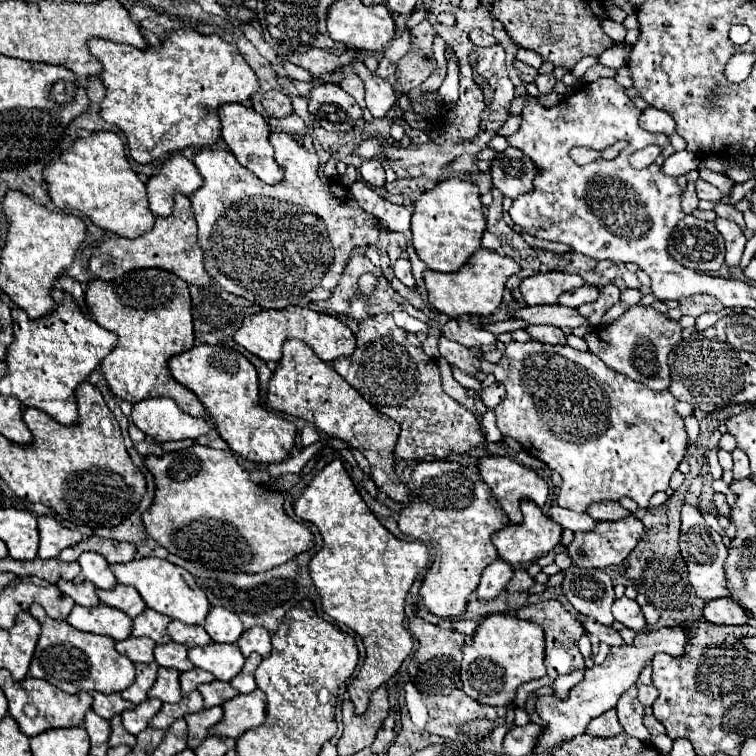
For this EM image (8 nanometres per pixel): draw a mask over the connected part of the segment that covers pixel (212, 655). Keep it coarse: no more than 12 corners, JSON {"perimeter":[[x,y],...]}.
{"perimeter":[[236,644],[190,648],[196,668],[230,682],[244,666]]}

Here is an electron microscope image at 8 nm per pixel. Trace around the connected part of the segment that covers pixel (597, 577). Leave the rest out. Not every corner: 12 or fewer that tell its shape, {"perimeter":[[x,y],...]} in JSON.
{"perimeter":[[568,568],[562,590],[584,616],[614,624],[606,572]]}

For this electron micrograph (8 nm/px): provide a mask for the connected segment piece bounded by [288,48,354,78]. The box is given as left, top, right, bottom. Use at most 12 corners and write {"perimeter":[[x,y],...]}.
{"perimeter":[[312,48],[292,54],[292,64],[316,78],[334,72],[354,60],[354,50],[340,56]]}

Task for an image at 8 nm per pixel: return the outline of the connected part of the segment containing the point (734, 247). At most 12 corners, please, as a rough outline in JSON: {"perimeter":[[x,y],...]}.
{"perimeter":[[716,220],[726,240],[726,264],[738,266],[746,238],[734,222]]}

